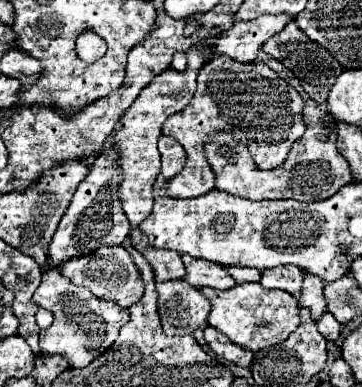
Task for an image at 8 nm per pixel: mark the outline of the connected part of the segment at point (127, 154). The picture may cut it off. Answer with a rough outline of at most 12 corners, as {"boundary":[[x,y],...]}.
{"boundary":[[214,39],[188,49],[140,91],[110,139],[120,149],[122,209],[134,227],[152,213],[160,129],[196,93]]}

